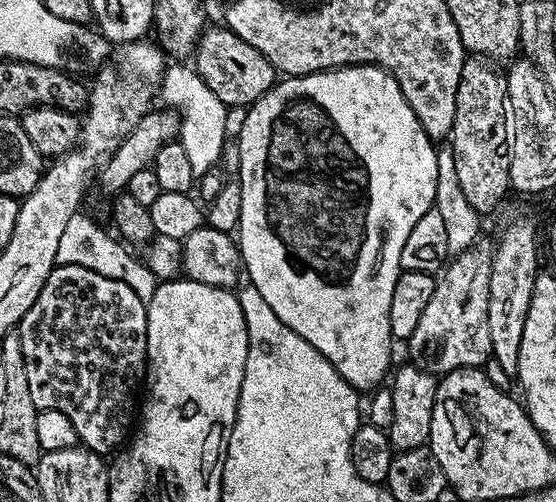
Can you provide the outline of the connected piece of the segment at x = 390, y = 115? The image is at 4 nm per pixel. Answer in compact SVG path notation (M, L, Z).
M340 66L336 70L322 70L319 74L286 76L275 81L274 87L249 107L236 145L236 156L240 160L236 181L242 185L242 195L238 198L236 241L249 285L254 286L256 292L264 296L268 308L272 308L272 312L276 312L276 316L280 316L280 320L296 332L296 336L304 336L304 340L308 340L308 344L312 344L312 348L316 348L316 352L320 352L320 356L324 356L324 360L328 360L328 364L332 364L332 368L336 368L336 372L340 372L350 386L359 392L378 390L392 370L388 311L392 309L392 291L396 289L396 280L403 271L404 243L408 241L416 220L432 209L436 196L438 150L435 143L424 132L420 120L416 120L416 112L412 112L408 100L404 100L404 92L400 92L389 72L381 66Z

